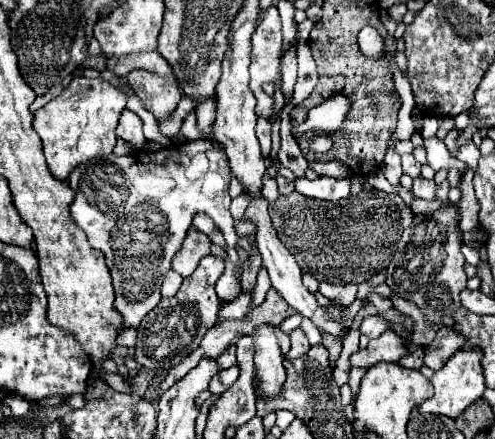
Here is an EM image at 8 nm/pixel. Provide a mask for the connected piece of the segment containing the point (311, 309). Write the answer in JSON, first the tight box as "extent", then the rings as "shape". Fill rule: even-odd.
{"extent":[243,196,345,340],"shape":[[[251,196],[251,202],[243,214],[243,218],[251,224],[255,224],[255,230],[257,230],[257,246],[259,246],[259,252],[263,256],[263,266],[267,268],[269,272],[269,278],[271,278],[271,286],[277,288],[277,292],[287,300],[287,304],[297,310],[301,316],[309,318],[317,328],[319,332],[325,332],[325,334],[331,334],[339,340],[345,338],[345,332],[343,332],[343,326],[327,312],[327,308],[319,306],[317,304],[317,298],[303,286],[303,280],[301,280],[301,268],[297,266],[297,262],[293,260],[291,252],[279,242],[277,234],[275,234],[275,228],[271,224],[271,218],[269,218],[269,212],[267,212],[267,200],[263,196]]]}

